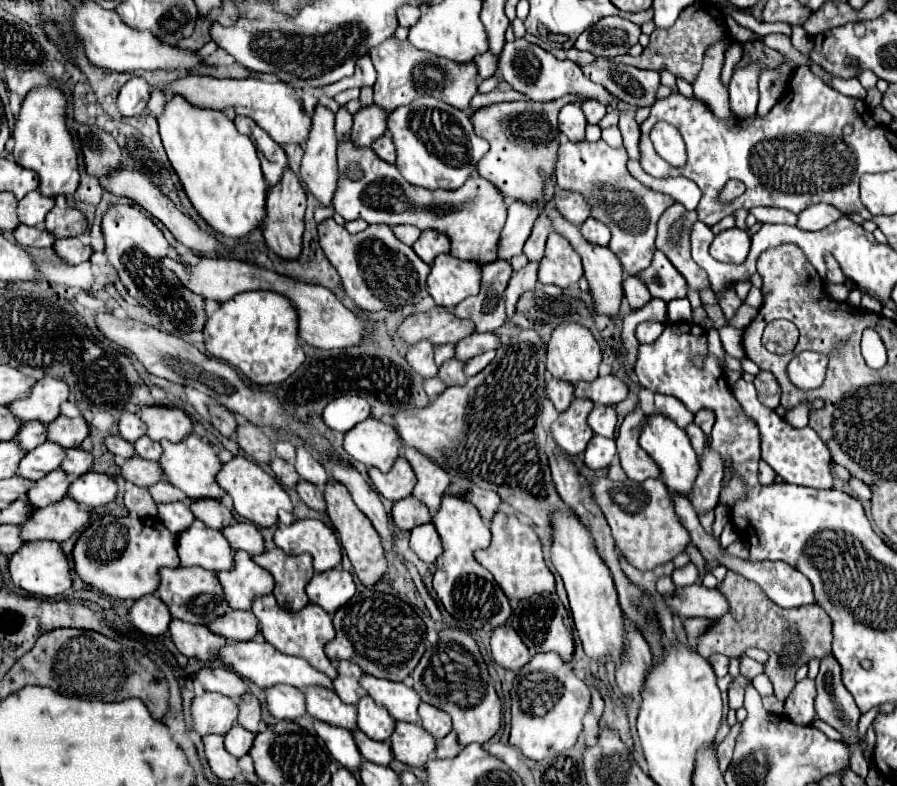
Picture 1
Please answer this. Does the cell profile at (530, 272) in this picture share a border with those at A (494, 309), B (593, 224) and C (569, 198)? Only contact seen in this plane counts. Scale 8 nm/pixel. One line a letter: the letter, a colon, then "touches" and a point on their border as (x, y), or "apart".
A: touches (504, 298)
B: apart
C: apart

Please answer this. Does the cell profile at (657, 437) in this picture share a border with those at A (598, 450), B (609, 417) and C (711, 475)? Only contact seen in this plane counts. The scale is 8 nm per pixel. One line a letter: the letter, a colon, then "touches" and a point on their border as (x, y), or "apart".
A: apart
B: apart
C: touches (695, 478)

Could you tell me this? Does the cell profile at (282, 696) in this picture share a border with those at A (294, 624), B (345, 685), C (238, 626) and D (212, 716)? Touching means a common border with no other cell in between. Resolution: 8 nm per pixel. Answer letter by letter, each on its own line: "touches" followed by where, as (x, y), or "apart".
A: apart
B: apart
C: apart
D: apart

